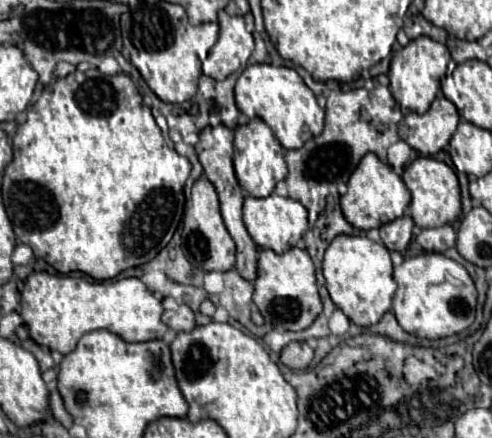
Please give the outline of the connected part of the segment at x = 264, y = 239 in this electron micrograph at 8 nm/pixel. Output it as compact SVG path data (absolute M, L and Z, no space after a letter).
M270 194L268 198L248 196L244 200L244 224L248 228L248 234L260 248L270 248L276 254L284 254L286 250L294 248L296 242L306 234L308 212L300 202L292 198L282 198L278 194Z

